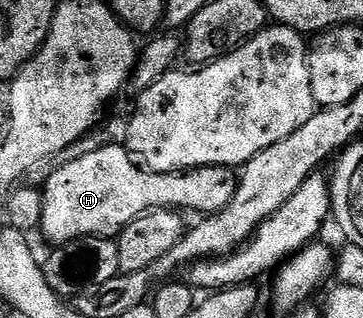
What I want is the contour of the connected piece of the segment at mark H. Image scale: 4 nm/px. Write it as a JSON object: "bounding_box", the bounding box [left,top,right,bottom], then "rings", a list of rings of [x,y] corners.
{"bounding_box":[39,146,238,245],"rings":[[[124,146],[89,149],[77,160],[56,169],[46,181],[41,191],[43,213],[39,231],[53,245],[68,245],[72,239],[80,241],[86,235],[116,237],[133,219],[151,211],[153,203],[162,209],[198,211],[196,214],[201,217],[214,215],[231,205],[238,178],[232,167],[195,167],[192,171],[160,175],[136,162]]]}

